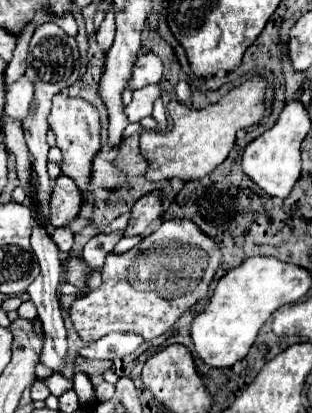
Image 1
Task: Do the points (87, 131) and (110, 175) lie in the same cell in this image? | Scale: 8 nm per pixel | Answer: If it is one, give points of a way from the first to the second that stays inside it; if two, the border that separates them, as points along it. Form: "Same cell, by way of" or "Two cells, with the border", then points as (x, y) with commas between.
Two cells, with the border (90, 185), (93, 160), (97, 157), (97, 154), (99, 154)

